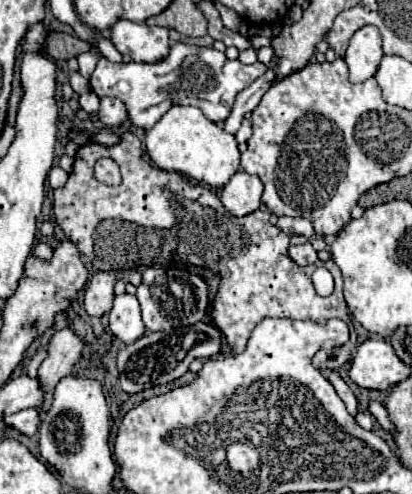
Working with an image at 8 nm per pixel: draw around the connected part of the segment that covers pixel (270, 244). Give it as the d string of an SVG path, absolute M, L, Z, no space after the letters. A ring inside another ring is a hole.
M125 132L117 146L107 148L107 146L101 146L95 142L81 146L75 154L73 174L69 176L67 184L53 192L55 218L57 218L59 226L63 228L65 236L69 236L77 244L81 254L87 256L97 270L135 270L139 266L161 268L171 262L193 264L199 268L203 266L207 270L213 270L215 274L219 274L221 282L219 282L217 296L213 300L211 320L221 330L221 334L225 336L225 340L233 348L233 352L243 352L253 326L267 316L271 316L271 318L285 316L285 318L315 320L315 322L325 322L329 318L341 318L351 328L349 342L339 348L333 348L333 350L319 350L313 356L313 366L319 370L341 368L349 360L353 350L357 348L357 336L353 332L349 308L343 300L343 292L341 292L343 280L341 280L341 270L337 268L337 264L333 260L327 260L327 262L317 260L315 264L309 264L305 268L297 266L287 254L287 234L283 234L277 226L269 224L269 212L255 210L253 214L247 214L243 218L229 214L223 208L219 196L215 192L211 192L207 186L203 186L203 184L193 186L193 182L189 178L185 178L183 174L167 172L167 170L161 170L161 168L145 162L141 144L137 144L137 140L139 138L133 132ZM99 158L115 158L115 162L121 168L121 176L123 176L119 186L101 184L93 176L93 166ZM317 266L325 266L335 278L335 292L327 298L317 296L313 282L311 282L311 274Z

